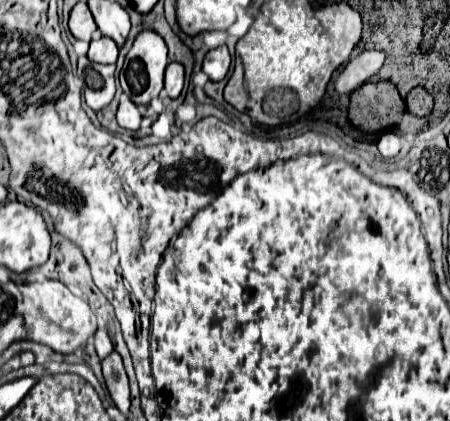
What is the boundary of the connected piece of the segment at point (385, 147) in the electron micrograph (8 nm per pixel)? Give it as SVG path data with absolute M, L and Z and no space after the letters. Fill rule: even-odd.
M385 132L377 140L377 148L379 148L383 158L393 158L393 156L397 156L397 152L401 148L401 140L399 140L399 136L395 132Z

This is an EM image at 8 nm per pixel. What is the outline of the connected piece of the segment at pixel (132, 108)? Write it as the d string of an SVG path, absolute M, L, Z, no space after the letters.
M123 96L121 104L119 104L119 110L117 110L117 122L119 122L119 126L125 128L125 130L139 130L141 120L143 120L143 116L139 114L137 106L129 98Z

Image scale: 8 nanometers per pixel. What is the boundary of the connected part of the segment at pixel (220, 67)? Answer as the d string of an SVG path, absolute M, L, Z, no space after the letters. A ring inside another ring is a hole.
M219 46L215 50L209 50L205 60L203 60L203 72L211 78L211 80L223 80L227 70L229 70L229 64L231 64L231 56L229 56L229 50L227 46Z

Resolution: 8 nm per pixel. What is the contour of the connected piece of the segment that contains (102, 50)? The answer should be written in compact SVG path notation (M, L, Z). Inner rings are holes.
M105 36L93 38L89 46L89 60L99 62L99 64L115 64L117 62L117 44L113 40L107 40Z

